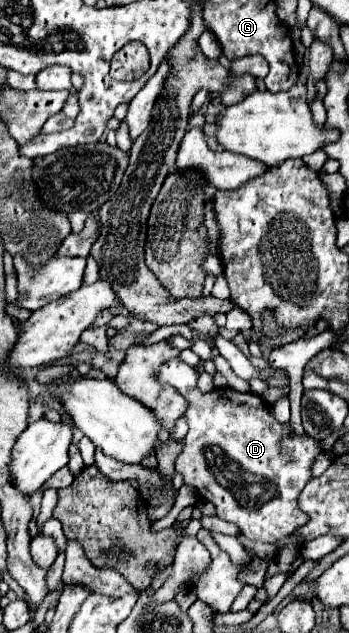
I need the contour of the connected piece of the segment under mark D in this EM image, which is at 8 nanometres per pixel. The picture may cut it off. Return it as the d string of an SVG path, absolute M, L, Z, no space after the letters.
M172 358L158 368L158 380L162 384L174 386L188 402L188 410L184 412L188 420L188 434L182 438L184 448L174 460L176 472L184 476L188 486L196 488L198 496L216 506L216 514L222 520L236 524L246 538L276 542L292 534L298 526L308 522L308 514L298 508L298 496L306 482L312 478L310 468L314 458L320 454L318 442L310 436L296 436L290 424L278 424L260 396L252 392L242 394L230 386L214 388L212 392L204 394L198 390L198 377L199 372L184 364L180 358Z

